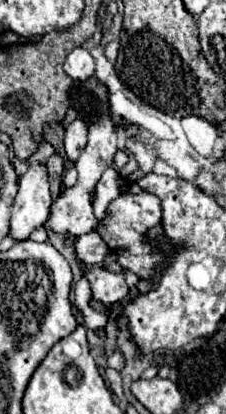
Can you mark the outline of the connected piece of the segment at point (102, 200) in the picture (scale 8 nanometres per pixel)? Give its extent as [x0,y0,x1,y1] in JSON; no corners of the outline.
[93,167,143,221]

